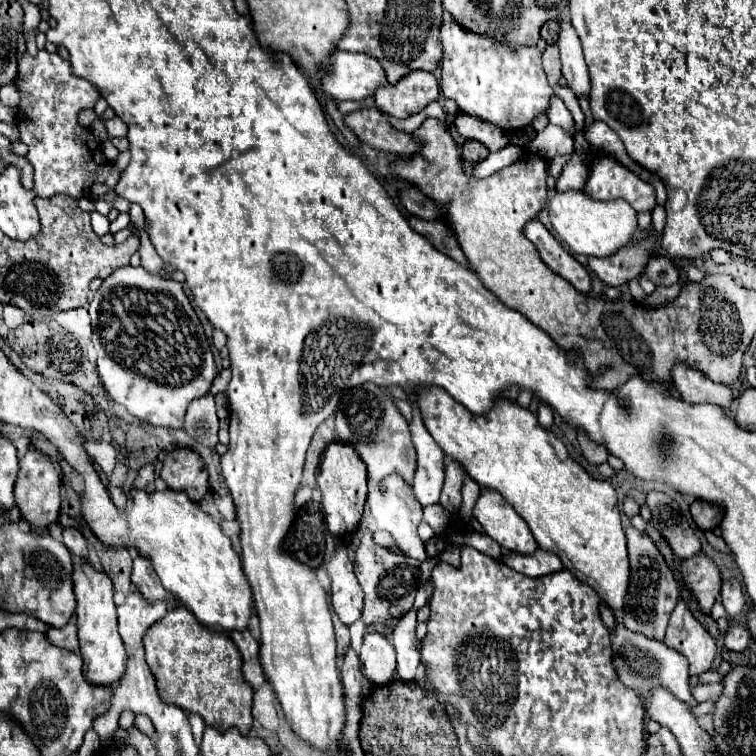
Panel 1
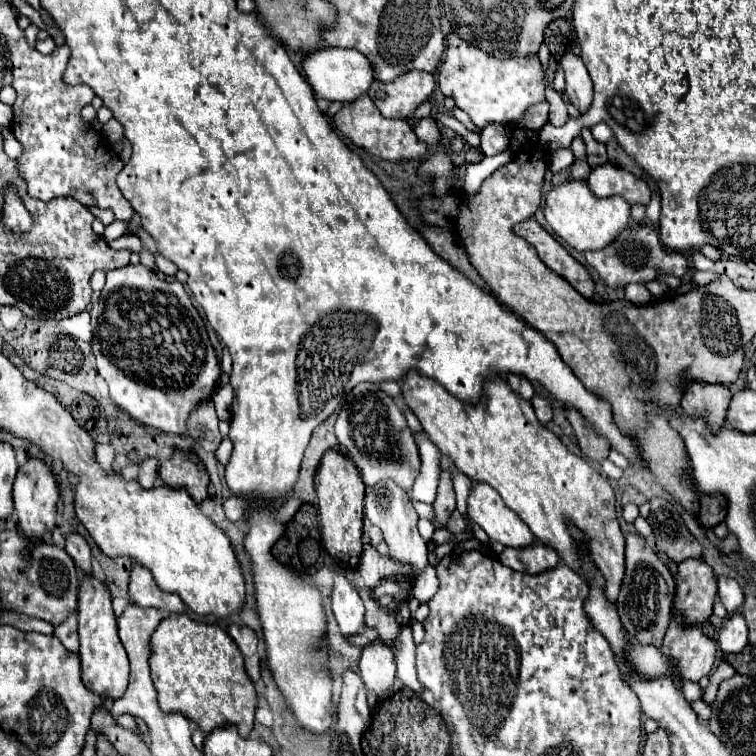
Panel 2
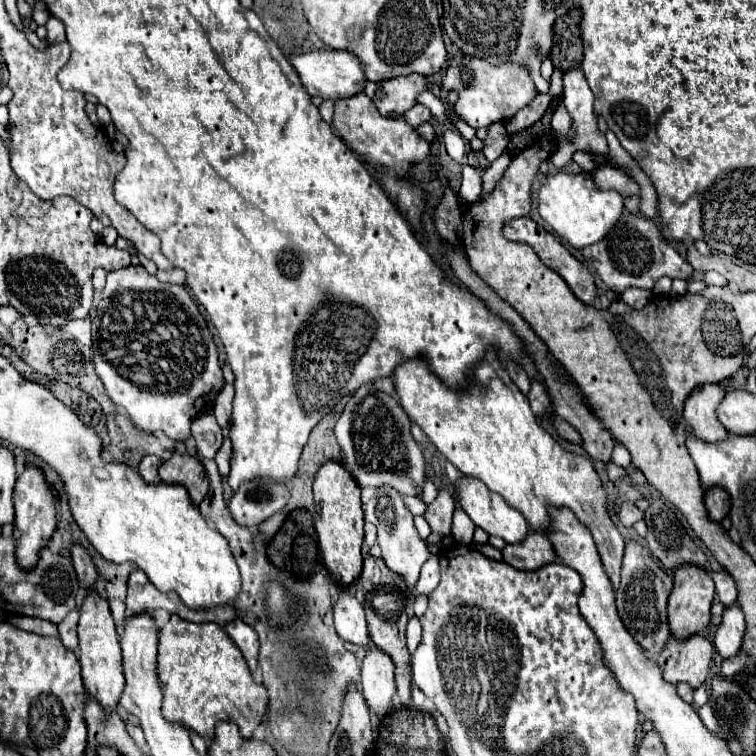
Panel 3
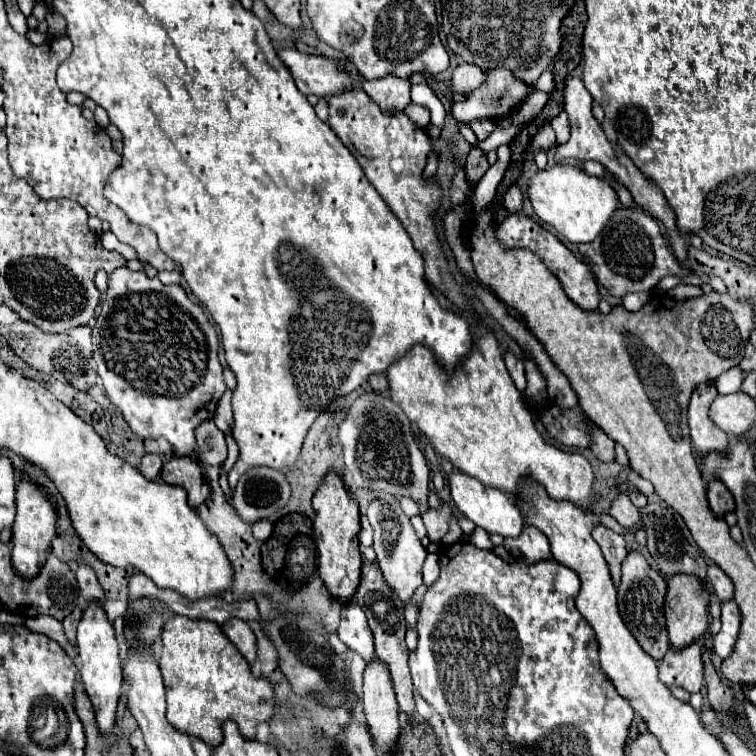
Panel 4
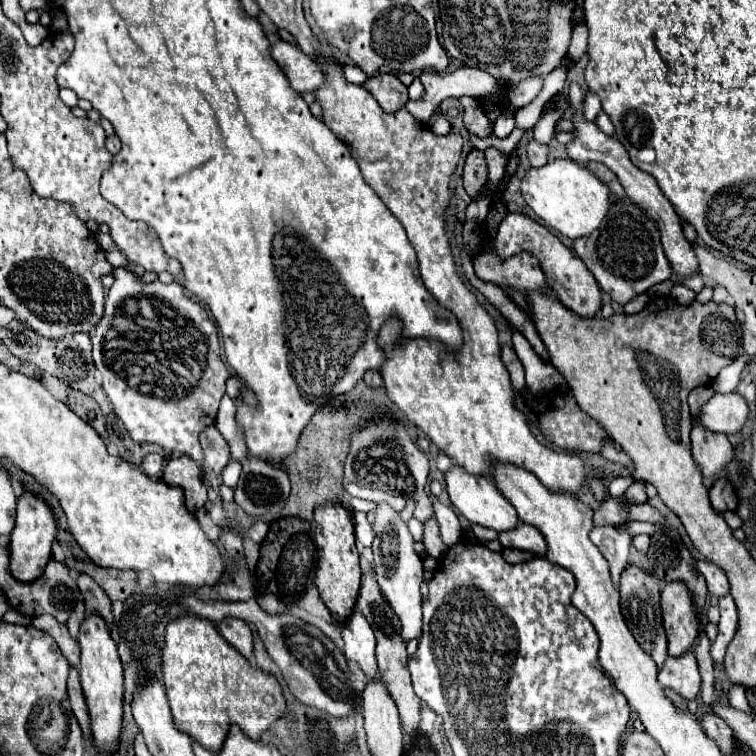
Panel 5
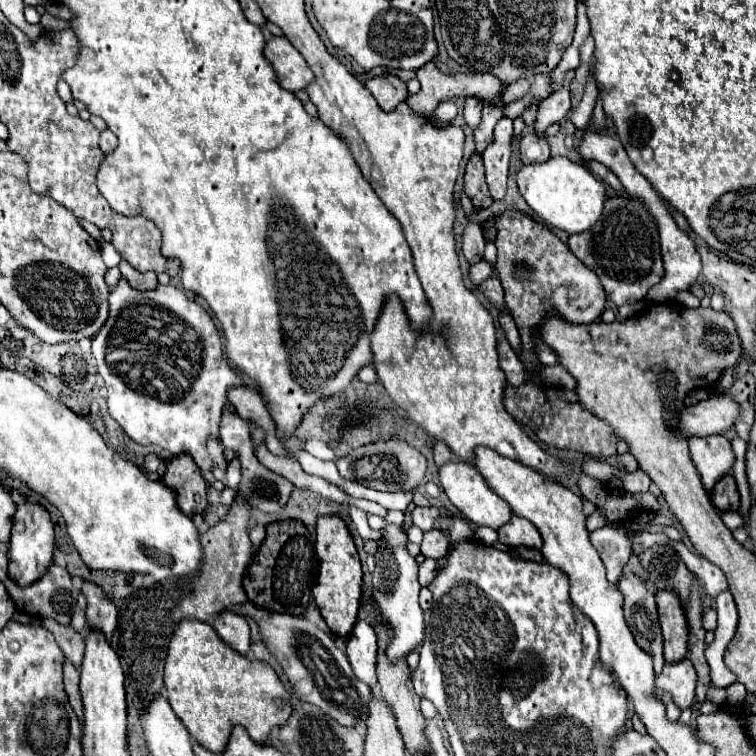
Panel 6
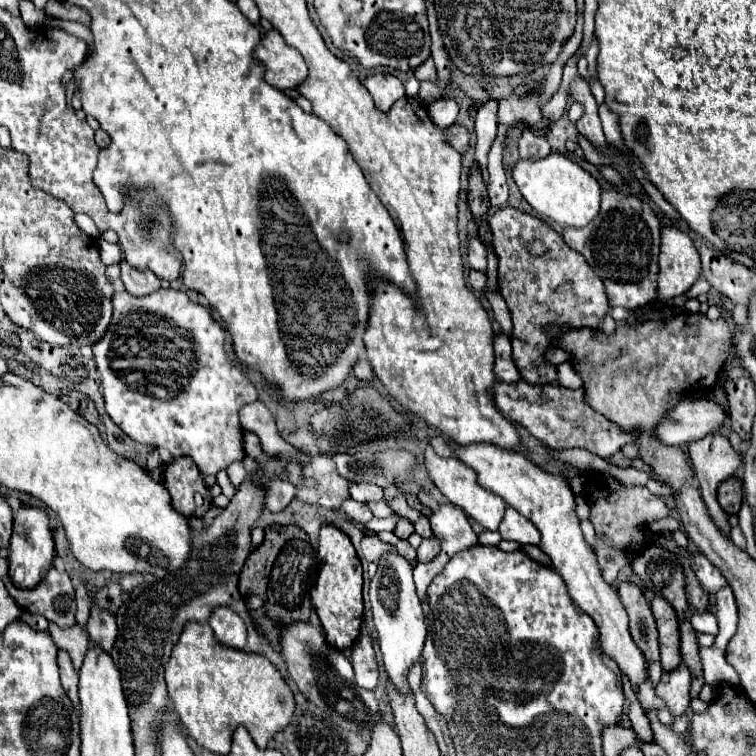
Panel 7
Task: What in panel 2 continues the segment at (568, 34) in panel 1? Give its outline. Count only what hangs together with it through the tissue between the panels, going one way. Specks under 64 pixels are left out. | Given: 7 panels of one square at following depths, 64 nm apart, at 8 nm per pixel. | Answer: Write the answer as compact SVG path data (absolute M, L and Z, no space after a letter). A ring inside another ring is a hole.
M570 42L566 52L562 54L560 66L566 74L566 94L570 96L572 104L584 114L592 104L592 80L582 58L576 54L574 42Z

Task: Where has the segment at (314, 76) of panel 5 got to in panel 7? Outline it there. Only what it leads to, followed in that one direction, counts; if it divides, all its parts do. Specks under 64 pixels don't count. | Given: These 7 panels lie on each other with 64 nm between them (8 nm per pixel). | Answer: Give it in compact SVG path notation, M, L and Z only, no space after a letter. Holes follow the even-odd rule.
M270 30L262 38L256 56L266 66L266 82L280 90L298 88L308 78L308 68L302 54L288 46L276 30Z

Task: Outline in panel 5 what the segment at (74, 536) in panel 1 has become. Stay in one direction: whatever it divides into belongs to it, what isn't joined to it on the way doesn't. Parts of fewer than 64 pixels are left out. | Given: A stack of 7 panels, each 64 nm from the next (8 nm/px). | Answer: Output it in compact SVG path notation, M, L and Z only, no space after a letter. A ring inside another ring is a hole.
M88 574L78 576L78 588L80 588L84 604L86 604L86 614L98 612L110 624L112 622L110 598L104 594L104 590L100 590L100 586L96 586L96 582Z

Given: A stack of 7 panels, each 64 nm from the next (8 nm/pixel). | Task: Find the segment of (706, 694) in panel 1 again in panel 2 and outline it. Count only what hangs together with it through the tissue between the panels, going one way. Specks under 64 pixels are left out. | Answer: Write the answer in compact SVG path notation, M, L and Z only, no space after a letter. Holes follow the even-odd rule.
M690 680L684 682L684 698L686 698L688 702L702 698L702 688L698 686L698 682L690 682Z

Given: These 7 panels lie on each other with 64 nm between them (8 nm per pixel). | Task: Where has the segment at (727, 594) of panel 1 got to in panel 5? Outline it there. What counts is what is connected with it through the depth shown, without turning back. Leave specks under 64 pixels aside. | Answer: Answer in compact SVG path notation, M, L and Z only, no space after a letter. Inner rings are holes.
M696 562L696 568L704 574L706 578L706 584L708 584L708 590L714 594L714 596L726 596L730 592L730 584L728 584L728 578L726 574L716 568L716 564L710 564L710 562Z

